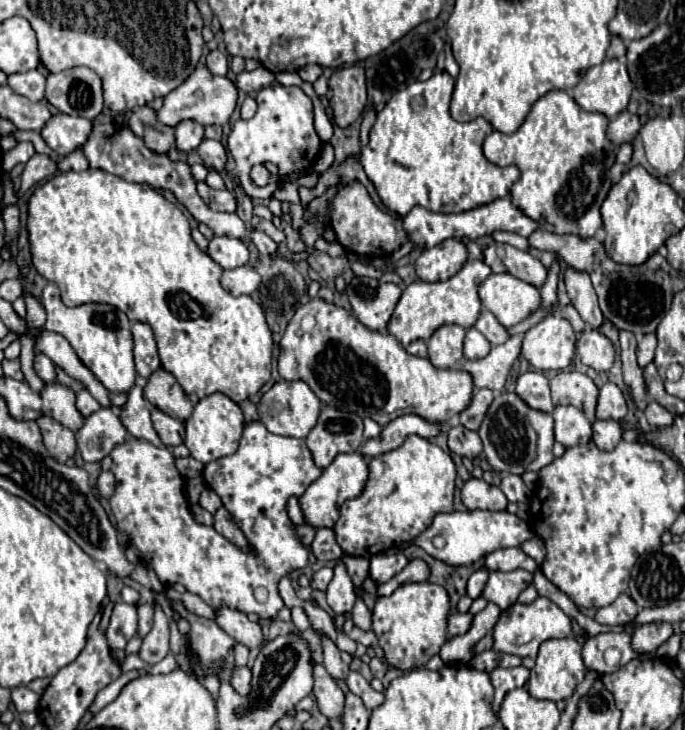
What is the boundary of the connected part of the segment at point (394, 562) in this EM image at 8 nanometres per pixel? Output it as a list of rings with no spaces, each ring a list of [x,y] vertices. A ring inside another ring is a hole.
[[[402,552],[396,554],[384,554],[384,556],[374,556],[370,560],[370,578],[376,584],[388,582],[394,574],[398,574],[404,566],[408,564],[406,556]]]

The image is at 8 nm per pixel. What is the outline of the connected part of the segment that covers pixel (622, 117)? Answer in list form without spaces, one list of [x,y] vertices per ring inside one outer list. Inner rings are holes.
[[[624,110],[624,112],[620,112],[614,120],[610,120],[606,136],[608,136],[608,140],[610,140],[614,146],[620,146],[620,144],[624,144],[624,142],[632,142],[632,140],[636,138],[638,130],[640,130],[640,120],[638,120],[638,116],[632,114],[632,112],[628,112],[628,110]]]

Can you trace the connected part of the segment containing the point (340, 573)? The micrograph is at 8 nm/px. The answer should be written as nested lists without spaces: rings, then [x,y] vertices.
[[[340,560],[334,566],[334,578],[330,580],[330,584],[326,588],[326,594],[328,594],[328,606],[334,610],[334,614],[344,614],[344,612],[352,610],[356,592],[354,592],[352,578],[348,576],[348,572]]]

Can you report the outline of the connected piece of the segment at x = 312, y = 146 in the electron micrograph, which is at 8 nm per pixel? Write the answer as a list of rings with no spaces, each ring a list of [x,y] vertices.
[[[278,82],[270,84],[268,88],[262,88],[256,94],[258,110],[254,118],[242,120],[238,118],[232,124],[232,130],[228,134],[228,152],[232,154],[238,170],[238,178],[242,188],[250,198],[270,198],[272,192],[278,188],[280,182],[268,184],[268,186],[256,186],[250,178],[250,170],[256,164],[272,162],[278,168],[278,178],[284,180],[300,170],[314,168],[324,142],[314,130],[312,122],[312,100],[302,92],[298,86],[282,86]]]

